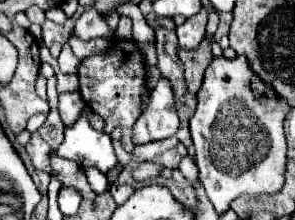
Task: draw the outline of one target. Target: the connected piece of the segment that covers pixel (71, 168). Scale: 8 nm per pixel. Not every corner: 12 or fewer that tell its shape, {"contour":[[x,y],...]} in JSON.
{"contour":[[54,154],[52,176],[76,188],[82,198],[96,196],[80,164]]}

